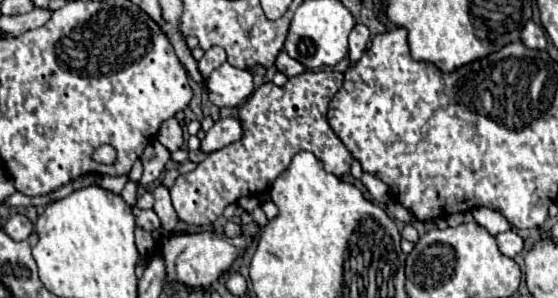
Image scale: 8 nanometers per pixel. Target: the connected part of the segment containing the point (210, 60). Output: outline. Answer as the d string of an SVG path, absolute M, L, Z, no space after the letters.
M212 46L204 56L202 56L202 60L198 62L198 68L200 68L200 72L204 74L204 76L208 76L214 68L218 68L220 64L224 64L226 62L226 52L220 48L220 46Z

